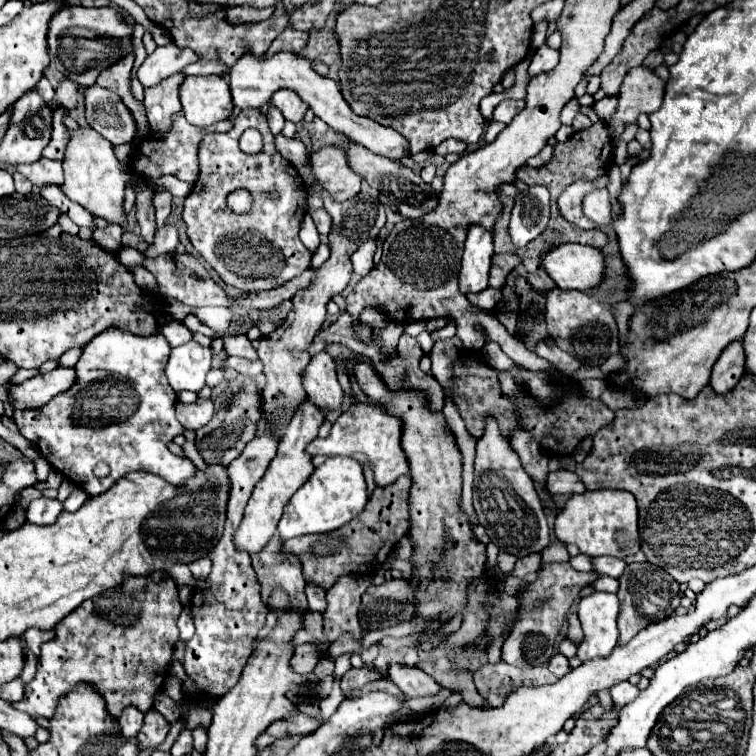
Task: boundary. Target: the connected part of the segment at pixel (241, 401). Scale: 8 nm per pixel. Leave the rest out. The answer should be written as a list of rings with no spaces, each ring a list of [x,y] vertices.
[[[248,381],[230,407],[218,411],[206,427],[200,427],[196,431],[196,449],[208,465],[218,463],[218,465],[228,467],[236,457],[240,457],[242,449],[246,447],[246,443],[250,443],[254,439],[254,433],[256,433],[256,421],[260,417],[258,415],[258,411],[260,411],[258,401],[260,401],[258,389],[254,383]]]

